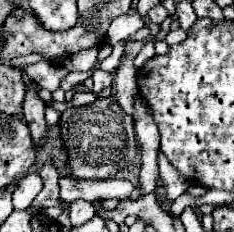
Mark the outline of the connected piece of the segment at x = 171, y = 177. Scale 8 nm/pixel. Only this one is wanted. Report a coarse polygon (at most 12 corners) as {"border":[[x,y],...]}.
{"border":[[163,152],[157,154],[159,178],[167,200],[173,202],[189,188],[187,180],[169,164]]}

